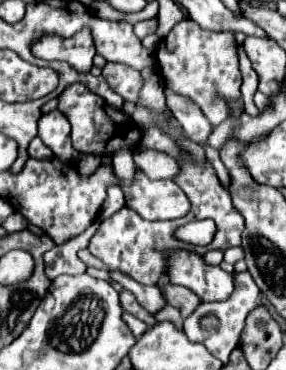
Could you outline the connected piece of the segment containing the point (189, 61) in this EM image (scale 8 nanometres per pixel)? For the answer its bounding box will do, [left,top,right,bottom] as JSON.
[157,20,241,126]

